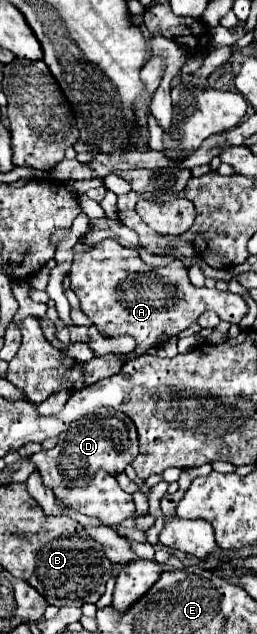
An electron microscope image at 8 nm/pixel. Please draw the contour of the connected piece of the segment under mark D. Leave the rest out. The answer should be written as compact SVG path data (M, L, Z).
M111 412L109 416L97 416L89 414L69 426L61 436L55 448L51 450L39 450L37 454L29 456L29 460L35 464L37 472L41 474L43 486L49 490L55 490L59 486L63 488L85 488L97 474L97 470L105 470L111 476L117 476L129 466L135 456L139 454L137 448L137 430L129 416L121 412Z

